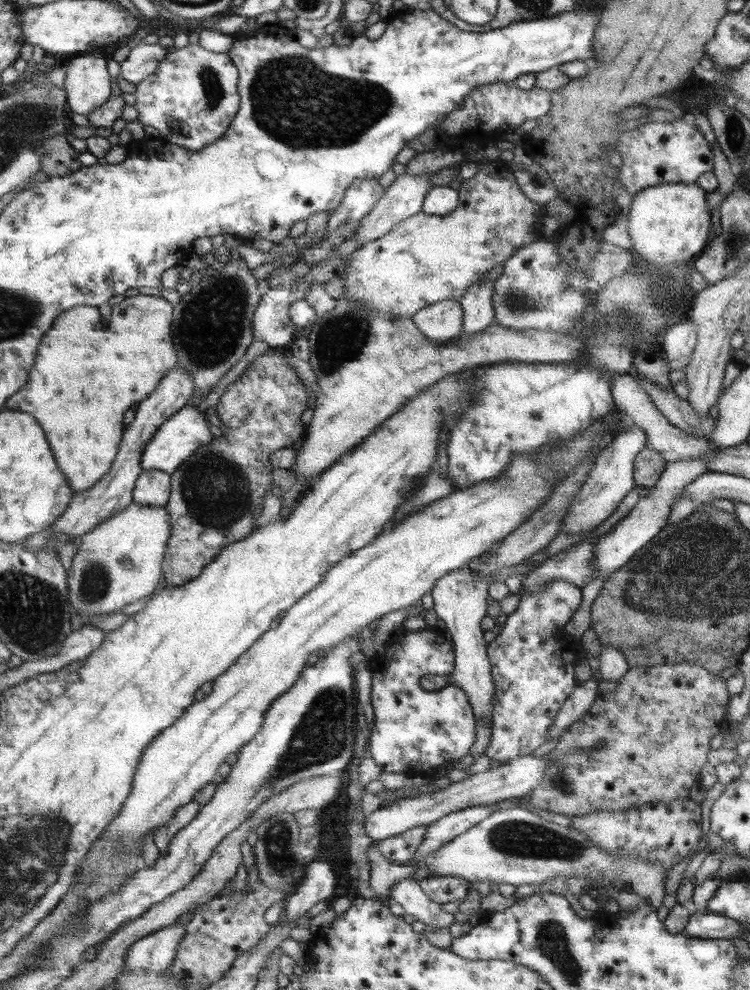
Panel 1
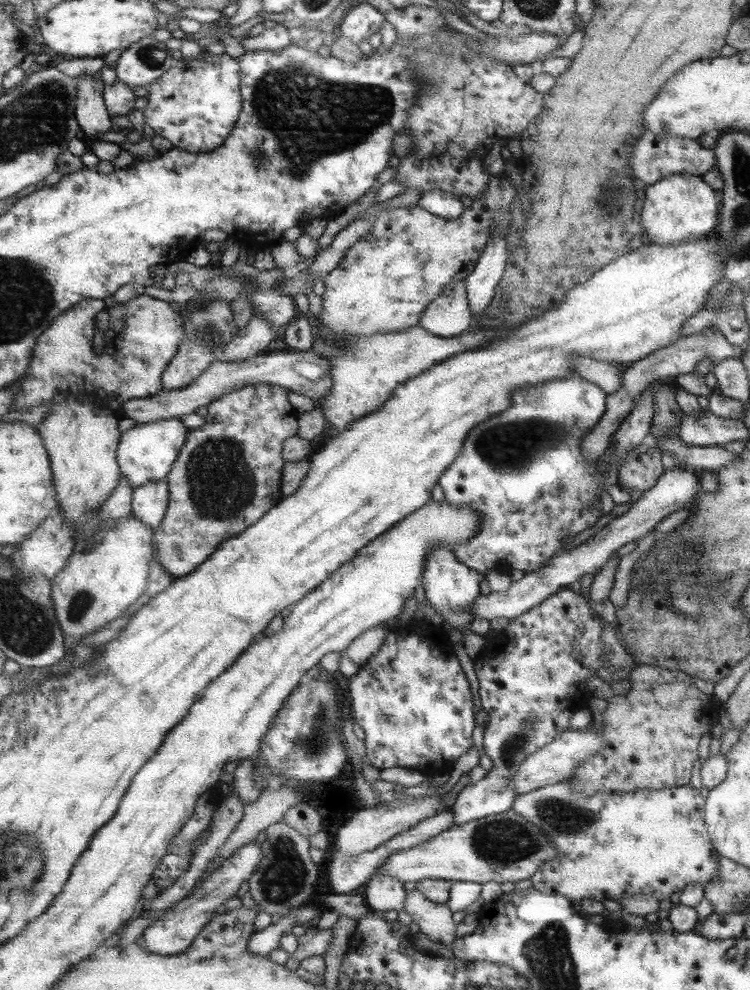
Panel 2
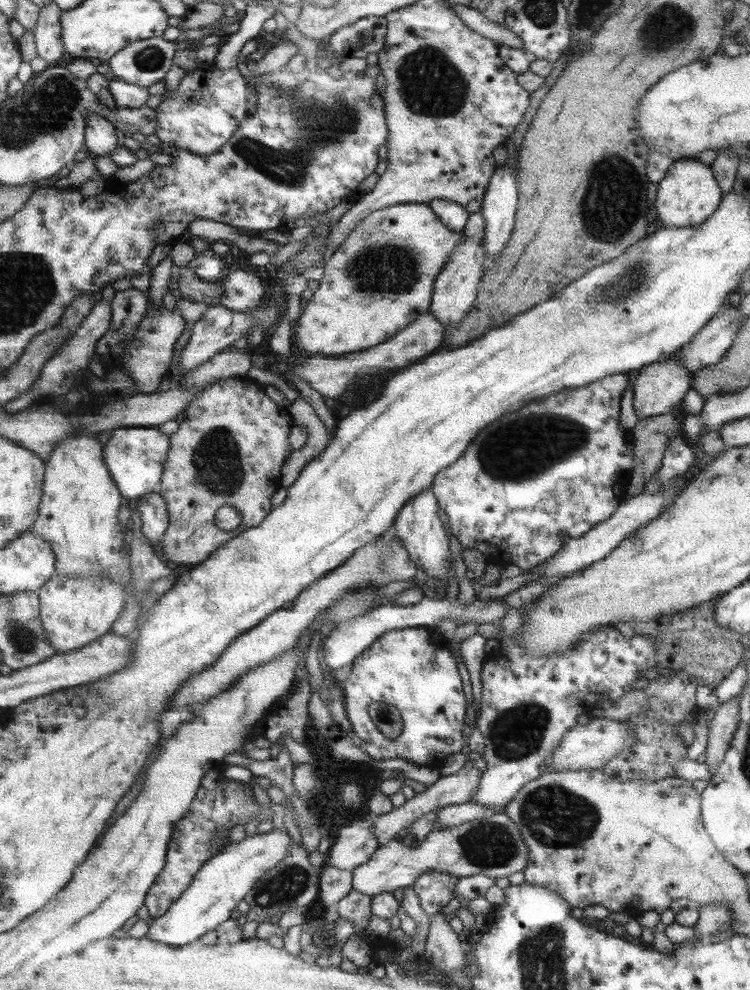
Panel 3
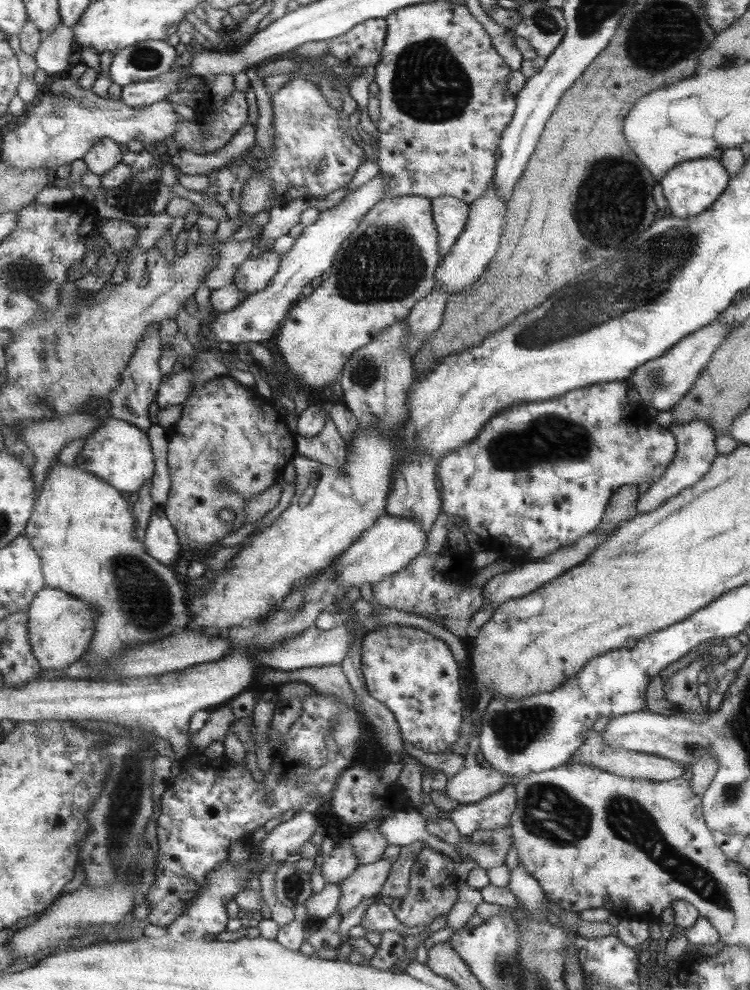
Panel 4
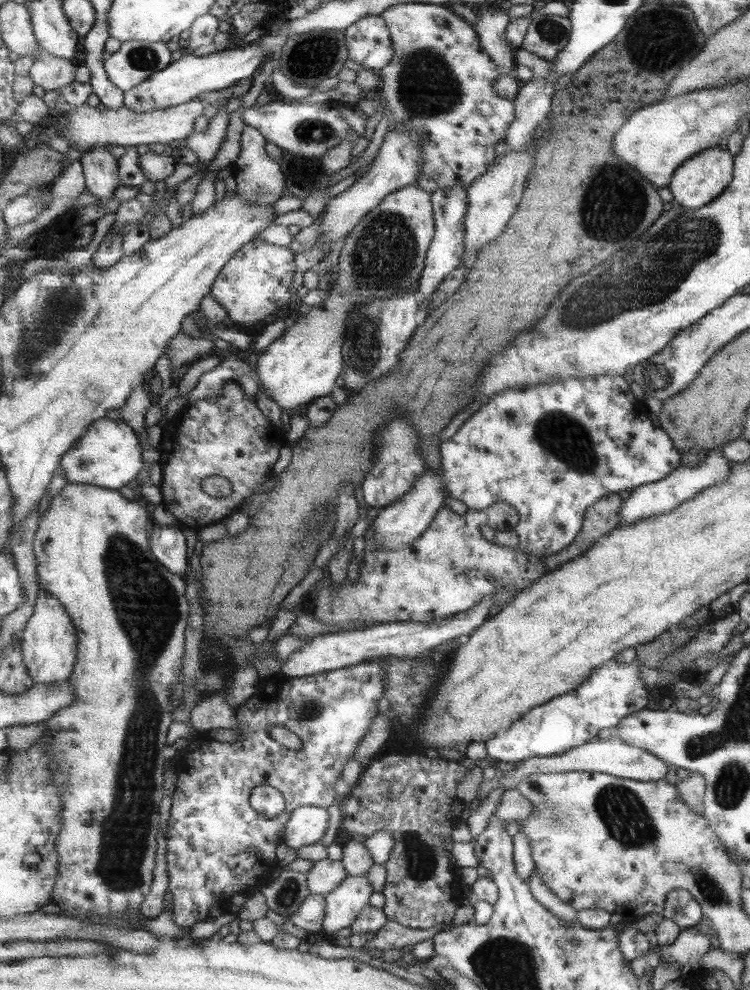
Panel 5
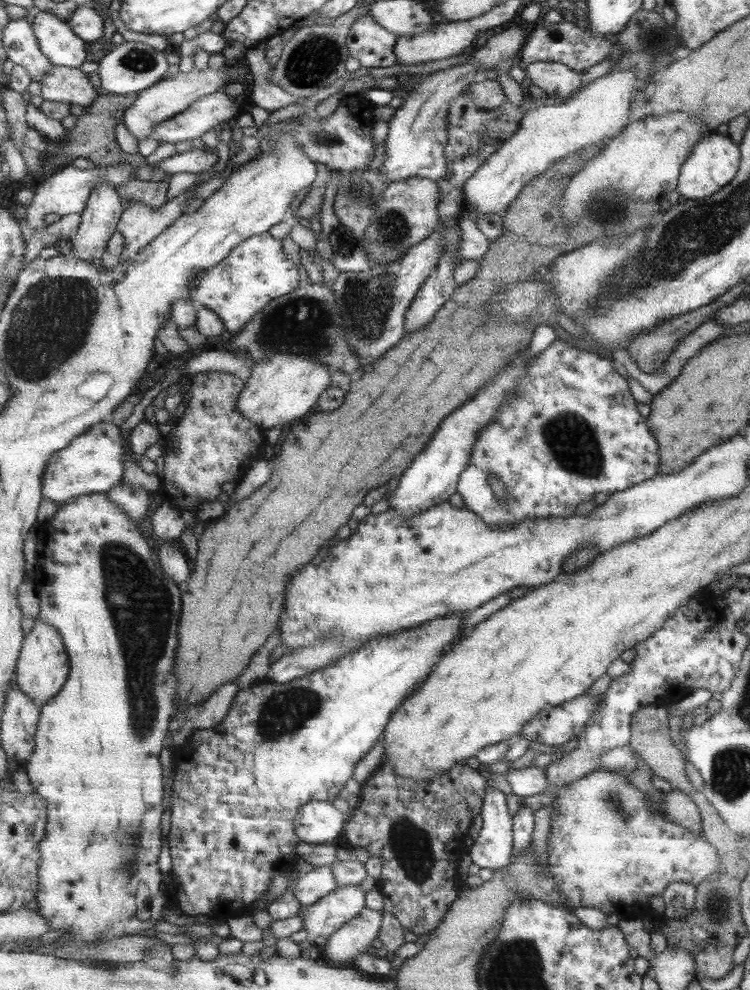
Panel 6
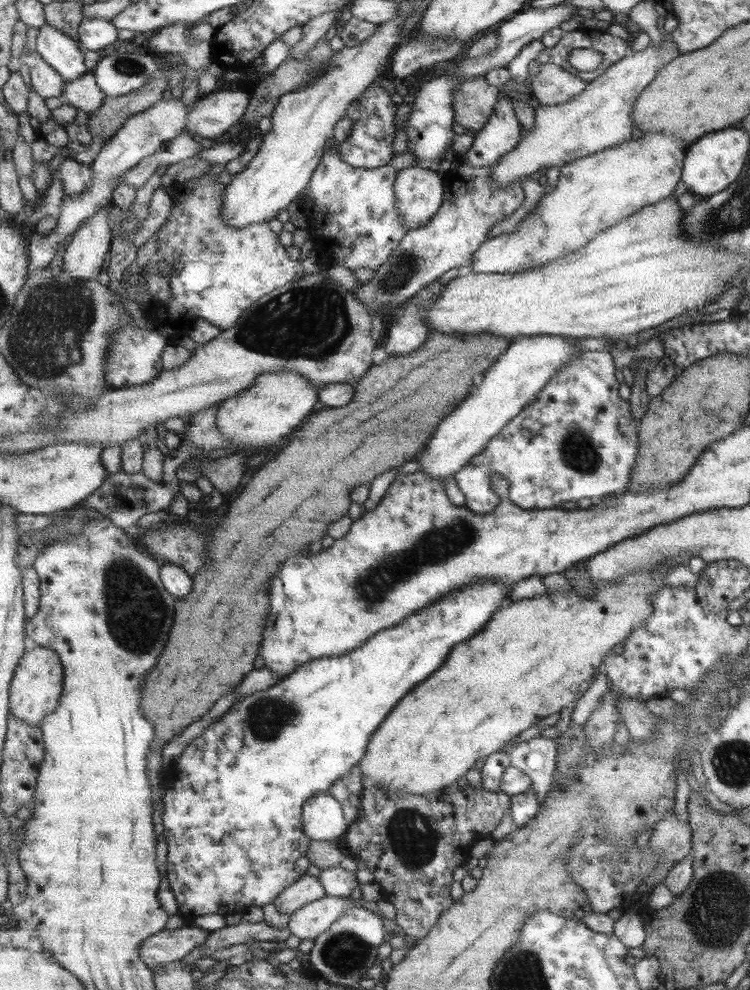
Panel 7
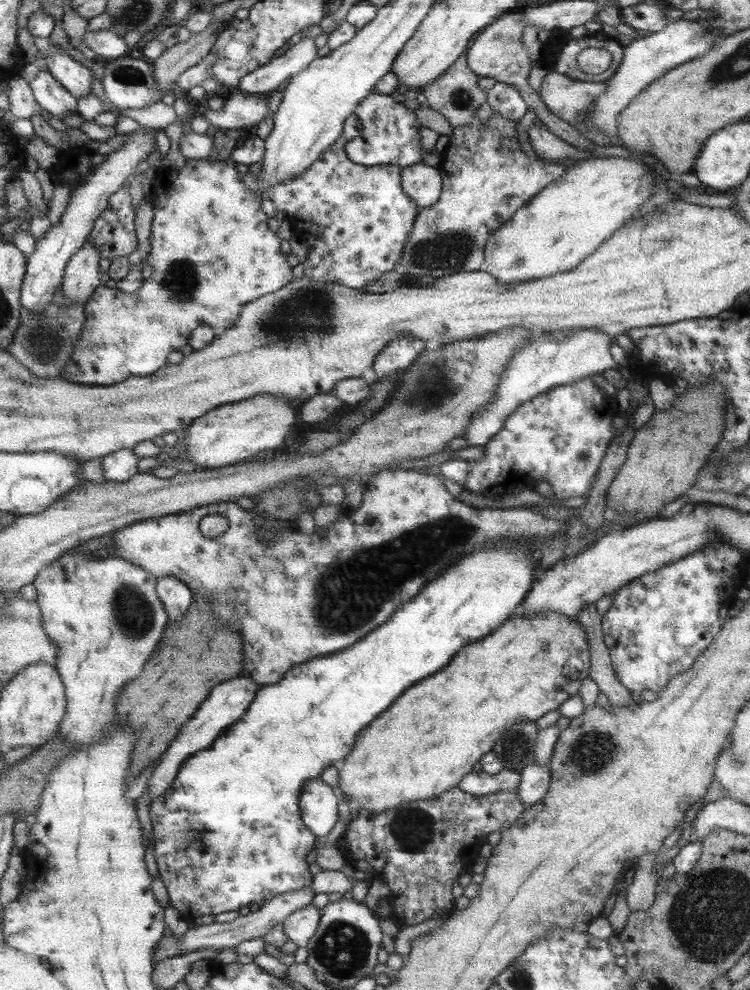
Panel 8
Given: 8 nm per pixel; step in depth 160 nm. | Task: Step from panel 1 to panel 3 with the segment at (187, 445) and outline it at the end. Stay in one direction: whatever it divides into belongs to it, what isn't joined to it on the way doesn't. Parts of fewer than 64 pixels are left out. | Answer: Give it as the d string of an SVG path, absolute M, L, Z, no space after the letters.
M158 427L118 428L104 444L104 459L121 494L127 499L141 499L159 489L169 451L170 436L161 432Z

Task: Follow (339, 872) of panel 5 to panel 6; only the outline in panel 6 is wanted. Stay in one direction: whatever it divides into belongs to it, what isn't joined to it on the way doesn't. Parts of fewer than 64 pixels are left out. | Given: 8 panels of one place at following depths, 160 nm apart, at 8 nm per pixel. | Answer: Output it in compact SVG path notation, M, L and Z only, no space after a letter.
M319 866L300 874L294 886L294 895L303 907L308 907L331 894L337 887L332 866Z

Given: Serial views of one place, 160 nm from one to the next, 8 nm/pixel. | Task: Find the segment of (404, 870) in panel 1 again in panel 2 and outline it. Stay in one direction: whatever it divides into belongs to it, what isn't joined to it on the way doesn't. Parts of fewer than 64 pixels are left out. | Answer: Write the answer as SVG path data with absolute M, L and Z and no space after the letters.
M378 874L367 881L364 895L371 908L379 912L387 910L403 911L408 897L405 884L387 874Z

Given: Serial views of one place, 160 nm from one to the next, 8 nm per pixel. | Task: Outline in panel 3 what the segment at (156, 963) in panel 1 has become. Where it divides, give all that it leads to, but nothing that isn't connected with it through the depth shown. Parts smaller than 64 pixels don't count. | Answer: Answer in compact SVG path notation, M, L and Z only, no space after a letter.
M283 827L273 828L269 833L256 834L246 836L237 844L229 844L221 854L209 860L201 870L196 874L196 879L192 882L183 896L166 912L165 916L153 919L150 925L148 936L150 939L155 939L165 944L170 944L176 947L185 946L195 940L199 940L208 932L217 930L224 922L233 918L233 912L237 908L237 904L241 900L245 901L248 892L269 872L275 868L281 861L289 856L291 851L291 834Z

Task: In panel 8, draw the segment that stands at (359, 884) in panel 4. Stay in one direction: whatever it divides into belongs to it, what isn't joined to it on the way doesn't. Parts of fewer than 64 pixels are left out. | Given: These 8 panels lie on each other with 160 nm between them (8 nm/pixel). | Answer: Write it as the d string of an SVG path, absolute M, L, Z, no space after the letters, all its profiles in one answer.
M313 905L297 910L284 922L286 935L298 947L307 948L321 922L322 910Z

